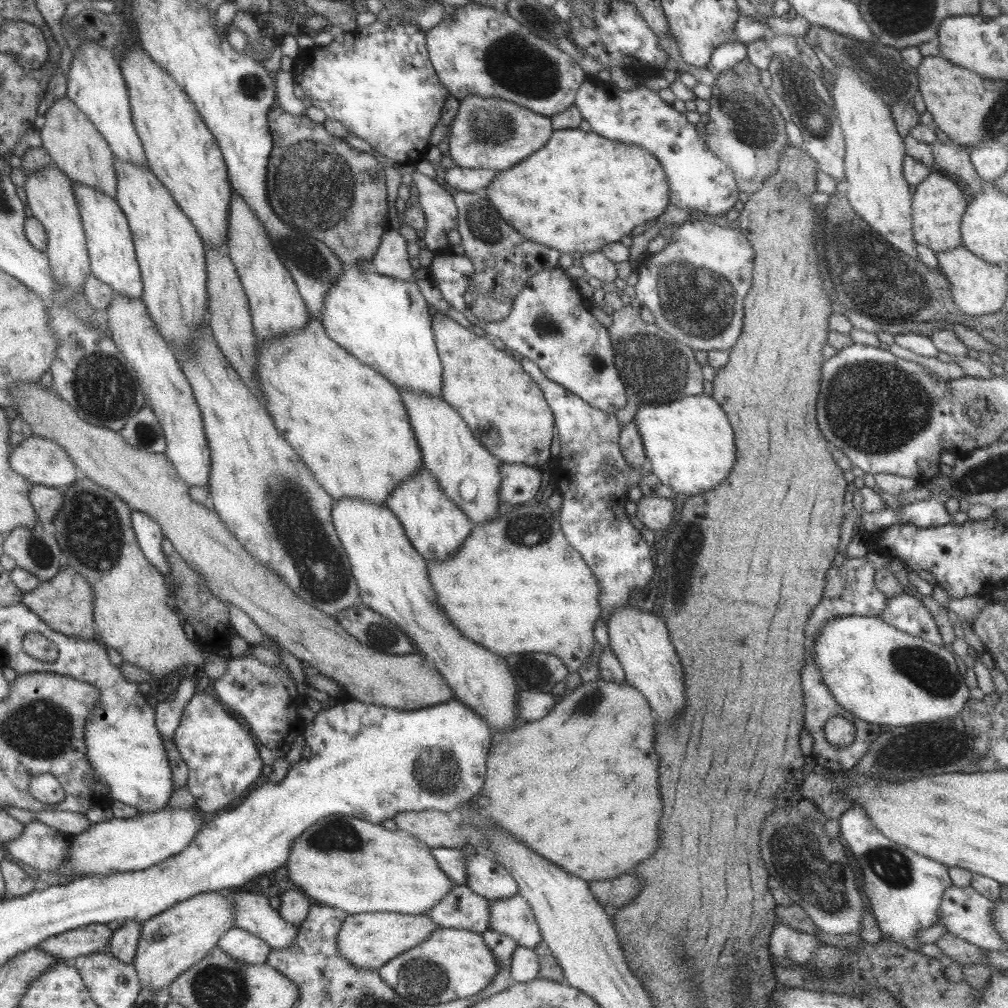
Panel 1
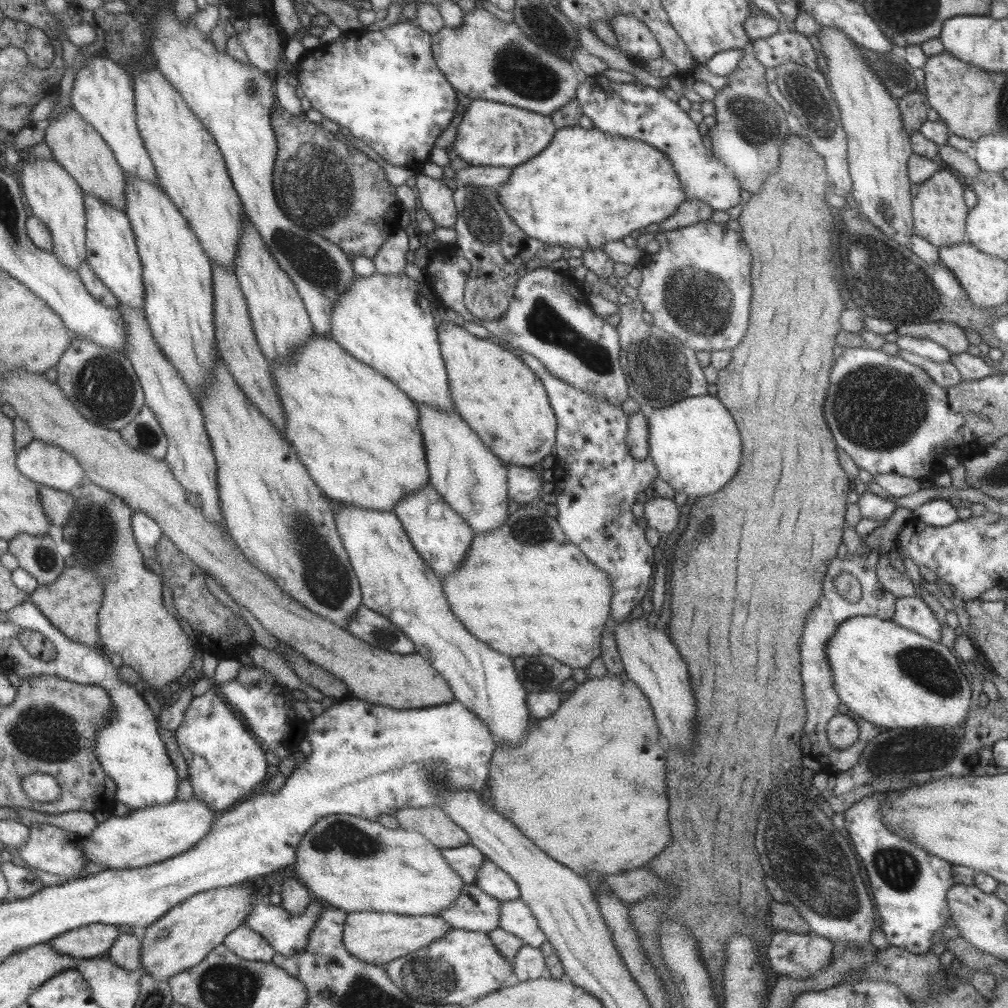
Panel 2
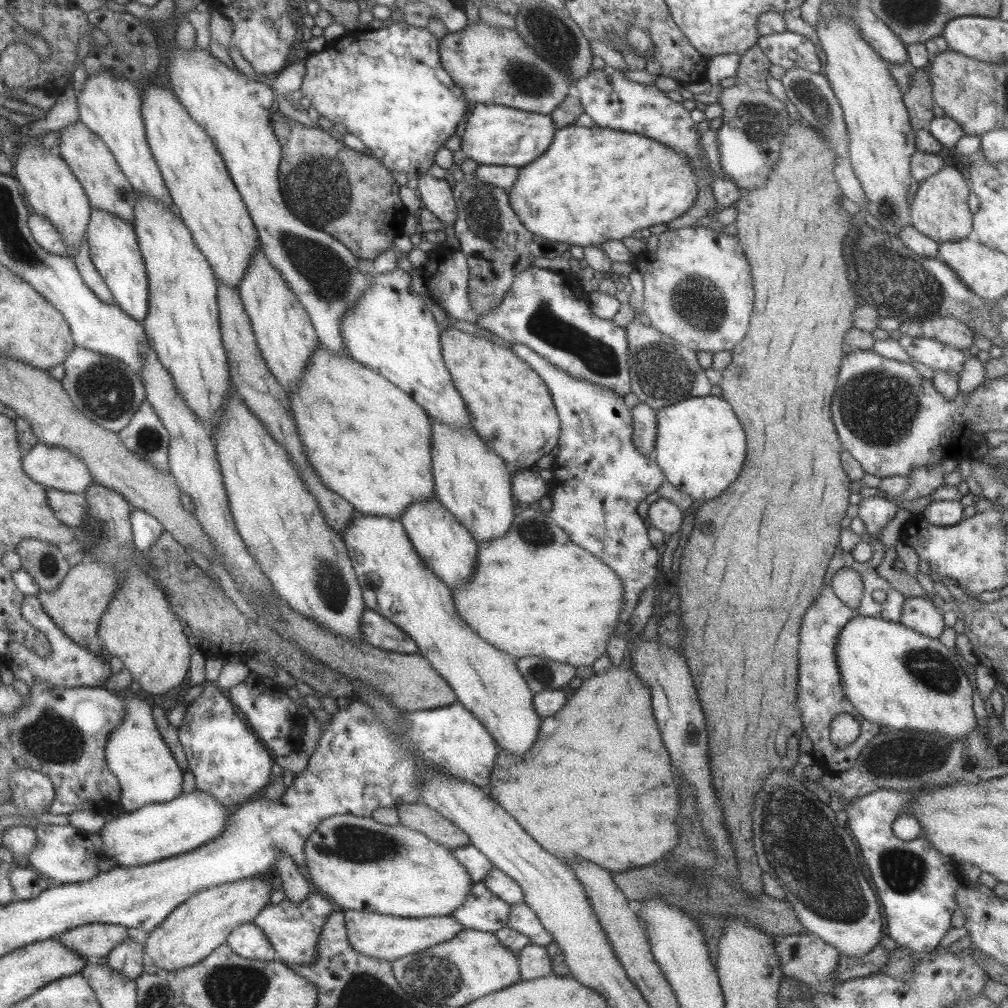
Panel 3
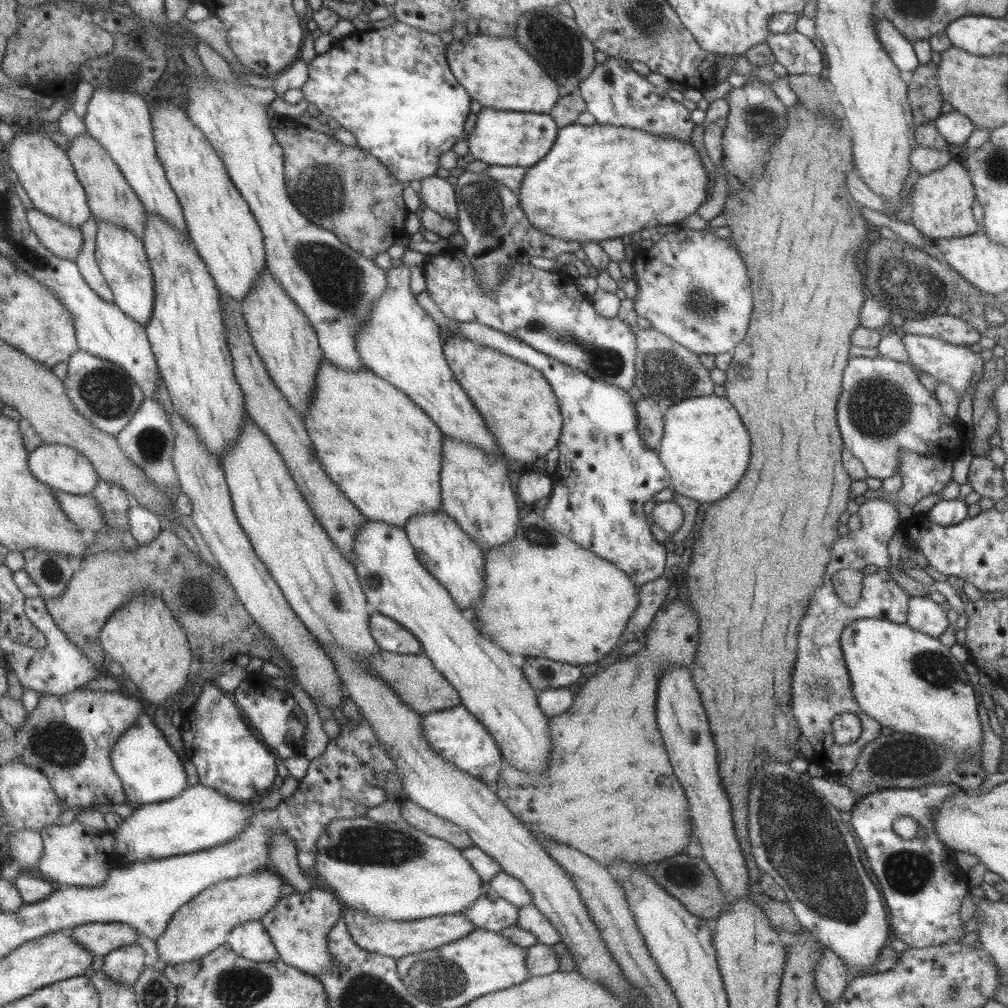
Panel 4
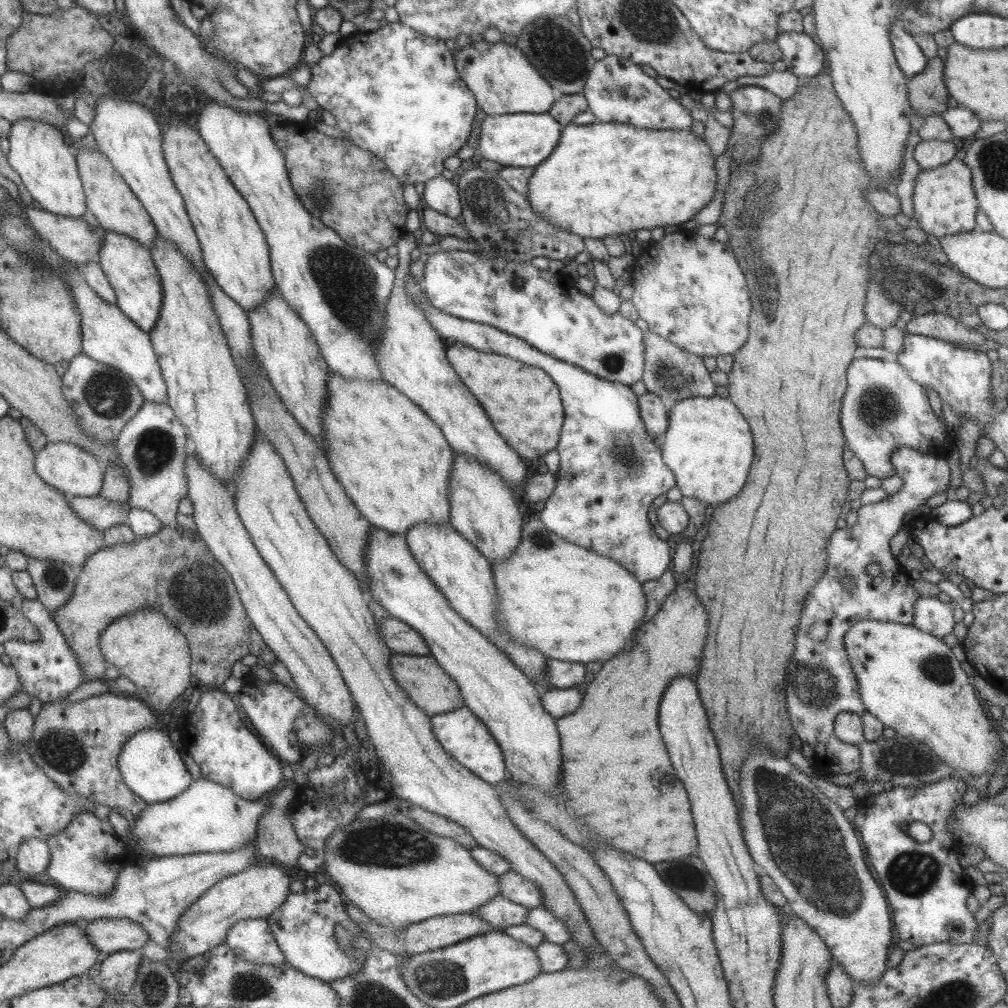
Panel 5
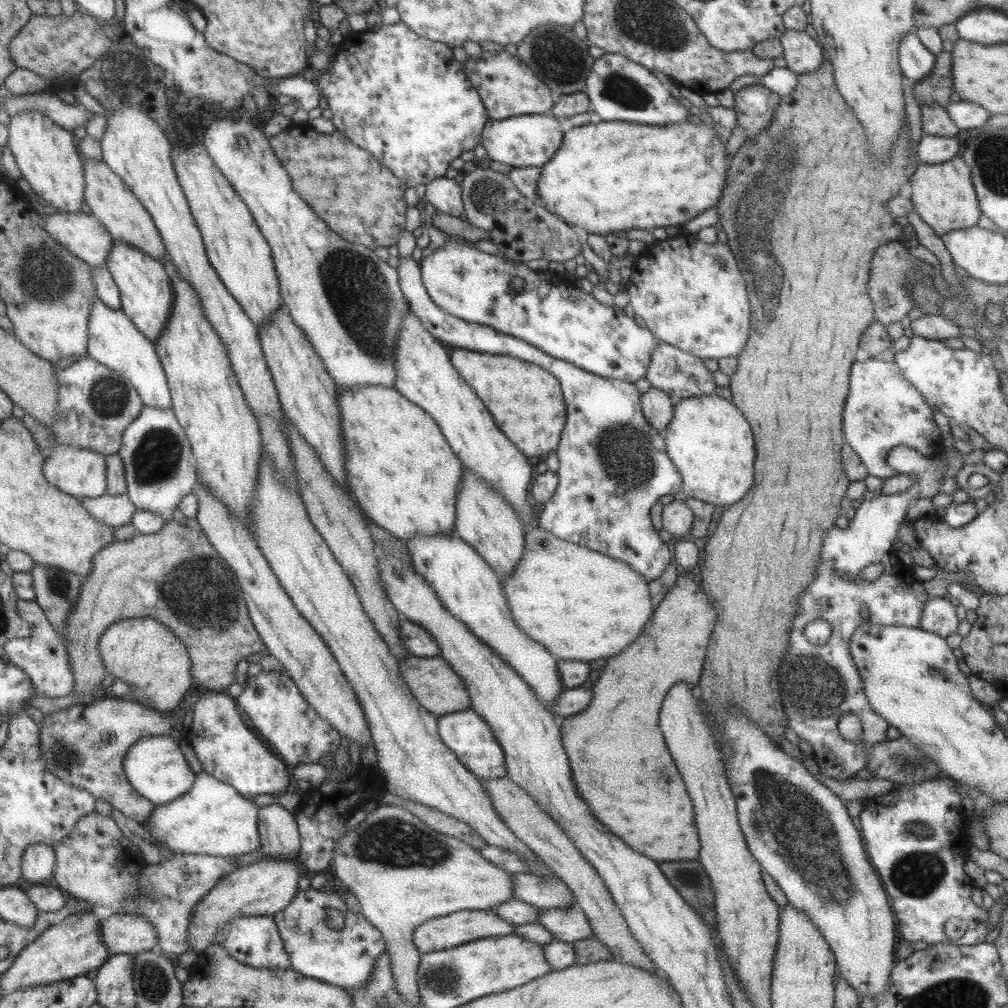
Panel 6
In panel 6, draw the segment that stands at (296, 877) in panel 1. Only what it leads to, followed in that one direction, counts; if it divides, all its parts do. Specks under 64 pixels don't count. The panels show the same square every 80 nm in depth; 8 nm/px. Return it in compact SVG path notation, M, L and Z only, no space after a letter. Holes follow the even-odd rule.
M376 805L365 821L337 838L332 846L330 864L347 893L357 898L360 913L381 933L398 993L413 1006L422 1005L416 987L420 952L412 943L413 929L429 919L458 910L490 910L497 903L513 899L509 872L487 862L472 846L429 829L413 814L395 805Z

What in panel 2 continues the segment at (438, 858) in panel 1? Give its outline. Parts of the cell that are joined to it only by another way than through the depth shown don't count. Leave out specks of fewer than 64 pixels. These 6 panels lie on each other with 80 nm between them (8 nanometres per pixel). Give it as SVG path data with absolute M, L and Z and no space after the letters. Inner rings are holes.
M467 843L457 848L440 848L439 851L450 869L461 878L463 885L474 884L478 866L485 859L480 850Z

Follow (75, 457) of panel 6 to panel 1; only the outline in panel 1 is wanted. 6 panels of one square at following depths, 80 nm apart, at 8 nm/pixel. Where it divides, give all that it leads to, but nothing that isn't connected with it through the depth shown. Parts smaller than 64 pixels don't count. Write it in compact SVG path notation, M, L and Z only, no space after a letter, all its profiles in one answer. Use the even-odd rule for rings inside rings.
M33 434L11 448L8 465L32 484L60 490L75 482L79 475L71 457L61 446Z

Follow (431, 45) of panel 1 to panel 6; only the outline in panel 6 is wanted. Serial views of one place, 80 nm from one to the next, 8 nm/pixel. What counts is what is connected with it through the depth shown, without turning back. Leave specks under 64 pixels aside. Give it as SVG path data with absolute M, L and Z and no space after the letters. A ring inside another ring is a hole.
M505 49L495 54L482 50L477 57L467 56L462 62L462 70L480 96L489 119L501 120L520 114L548 114L548 110L554 106L556 97L549 88L524 62Z

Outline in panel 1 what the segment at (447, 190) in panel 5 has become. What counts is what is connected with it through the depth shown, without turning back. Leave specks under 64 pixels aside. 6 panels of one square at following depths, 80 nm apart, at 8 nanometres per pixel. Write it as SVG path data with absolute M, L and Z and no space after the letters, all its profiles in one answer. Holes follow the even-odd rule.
M415 168L409 173L418 190L415 202L419 203L425 217L420 242L432 252L443 249L449 245L446 234L458 225L454 198L437 184L437 179L423 175Z

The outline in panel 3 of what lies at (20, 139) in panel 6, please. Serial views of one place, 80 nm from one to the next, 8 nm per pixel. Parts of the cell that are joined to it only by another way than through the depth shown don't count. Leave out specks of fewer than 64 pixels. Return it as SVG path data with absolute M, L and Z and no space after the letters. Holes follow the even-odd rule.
M31 138L16 146L18 151L11 161L11 174L17 179L29 210L40 214L53 225L66 246L68 256L73 259L86 232L90 215L89 199L57 151L43 149L38 141Z

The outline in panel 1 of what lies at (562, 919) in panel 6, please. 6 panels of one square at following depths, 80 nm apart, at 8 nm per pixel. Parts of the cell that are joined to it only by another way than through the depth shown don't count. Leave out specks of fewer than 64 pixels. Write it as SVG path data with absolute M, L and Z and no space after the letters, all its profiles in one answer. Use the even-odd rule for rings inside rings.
M517 893L488 904L488 929L512 938L517 945L534 949L542 940L529 903Z

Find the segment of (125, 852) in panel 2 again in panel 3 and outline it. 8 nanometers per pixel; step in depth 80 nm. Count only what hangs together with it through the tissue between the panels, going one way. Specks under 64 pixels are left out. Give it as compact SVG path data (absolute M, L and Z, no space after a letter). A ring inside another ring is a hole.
M193 791L191 793L181 793L173 801L165 803L152 803L141 806L137 810L119 813L117 818L106 821L103 828L97 833L101 835L102 843L100 844L100 853L103 858L113 860L115 864L121 867L139 866L149 862L157 862L158 860L183 854L204 845L217 836L221 836L225 822L232 813L234 807L225 807L219 805L213 797L201 791Z

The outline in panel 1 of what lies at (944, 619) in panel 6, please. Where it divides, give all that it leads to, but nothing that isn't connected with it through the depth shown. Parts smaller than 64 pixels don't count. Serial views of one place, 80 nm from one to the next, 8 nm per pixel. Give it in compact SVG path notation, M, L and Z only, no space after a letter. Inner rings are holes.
M903 592L888 598L878 617L905 634L922 638L937 646L942 644L940 631L933 617L911 593Z

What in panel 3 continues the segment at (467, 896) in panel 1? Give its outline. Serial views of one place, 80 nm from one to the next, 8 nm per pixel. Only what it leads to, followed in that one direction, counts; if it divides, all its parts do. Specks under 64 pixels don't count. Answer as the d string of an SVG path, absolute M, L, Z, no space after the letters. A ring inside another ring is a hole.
M482 881L473 883L469 896L448 915L463 929L494 933L506 926L510 905L489 893Z

